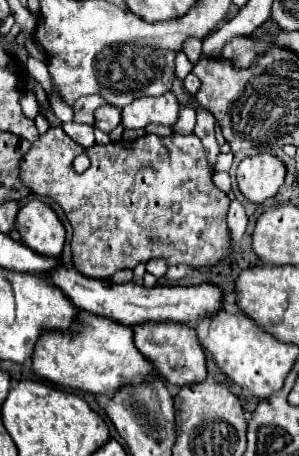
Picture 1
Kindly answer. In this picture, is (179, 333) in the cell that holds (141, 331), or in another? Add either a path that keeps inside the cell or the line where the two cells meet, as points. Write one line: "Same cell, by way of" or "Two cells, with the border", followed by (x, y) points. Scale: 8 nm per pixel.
Same cell, by way of (160, 331)

